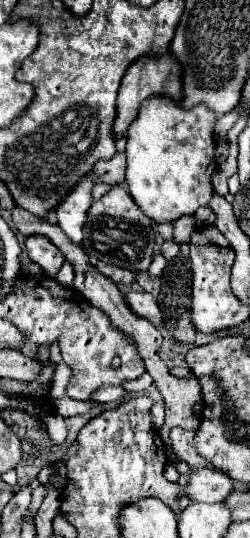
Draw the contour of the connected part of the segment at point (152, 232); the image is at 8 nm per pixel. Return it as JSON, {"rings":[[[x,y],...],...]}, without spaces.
{"rings":[[[113,187],[107,195],[95,201],[87,211],[87,223],[83,225],[83,243],[85,253],[97,257],[99,261],[129,269],[129,271],[147,271],[153,261],[153,245],[157,229],[149,217],[145,217],[139,207],[133,203],[131,195],[123,187]]]}

